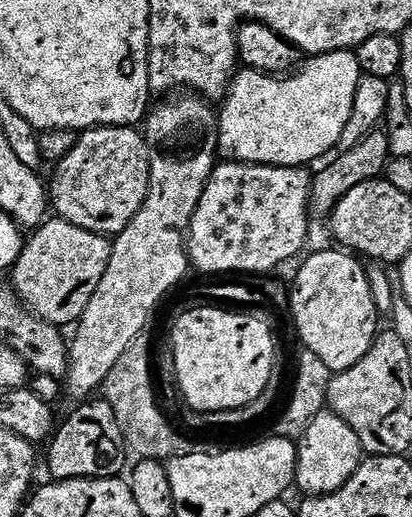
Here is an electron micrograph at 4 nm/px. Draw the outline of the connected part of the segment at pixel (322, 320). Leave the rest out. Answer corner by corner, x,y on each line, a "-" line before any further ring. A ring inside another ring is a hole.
335,250
339,252
315,252
303,265
299,268
299,273
295,276
295,289
291,292
291,316
295,319
295,324
299,327
299,336
304,340
306,351
317,354
317,358
321,358
321,362
325,362
325,366
331,368
332,373
343,372
347,368
357,366
357,362
361,362
361,358
365,358
365,354
371,349
371,344
374,342
377,333
380,331
381,314
377,310
377,306
373,302
373,290
369,290
369,278
367,277
367,269
350,251

